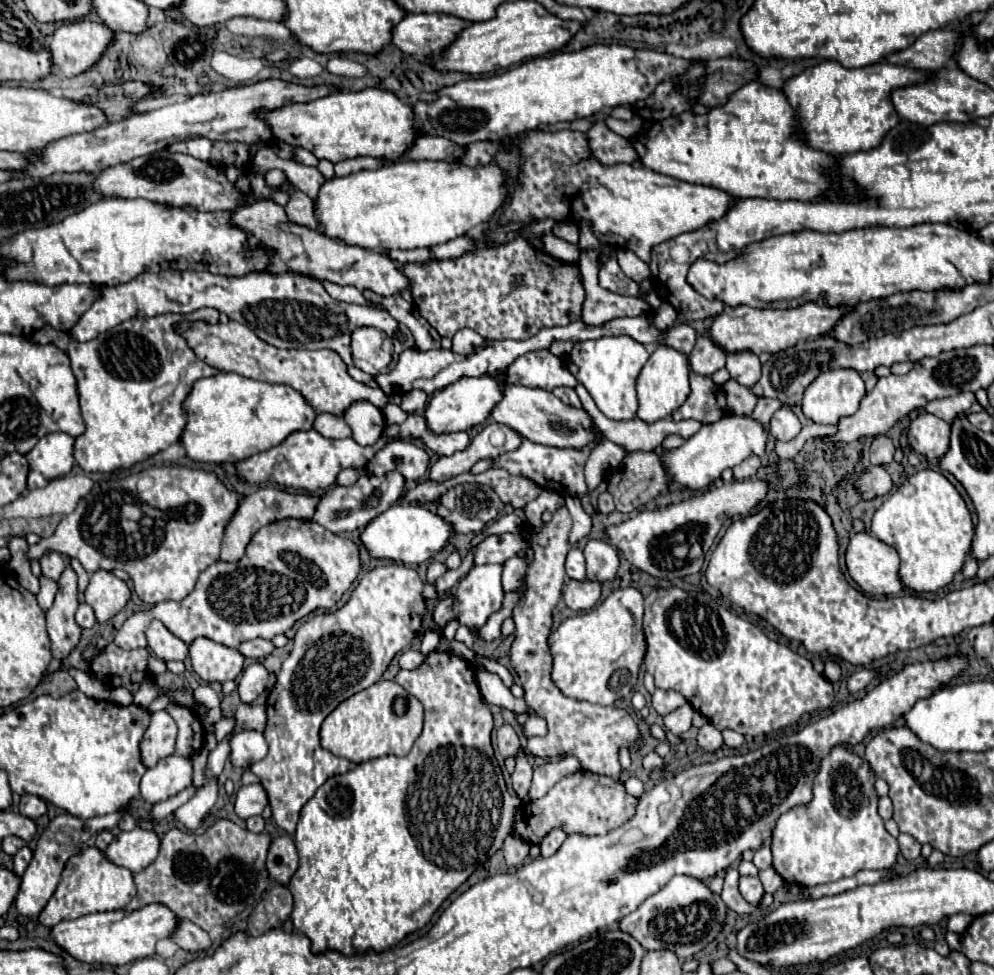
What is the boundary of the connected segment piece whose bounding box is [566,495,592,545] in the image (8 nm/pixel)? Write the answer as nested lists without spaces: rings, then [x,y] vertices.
[[[566,497],[566,507],[574,519],[574,525],[572,525],[572,531],[570,531],[570,545],[574,545],[578,539],[586,537],[590,533],[590,527],[592,527],[592,519],[590,515],[582,509],[580,505],[580,499],[578,497]]]

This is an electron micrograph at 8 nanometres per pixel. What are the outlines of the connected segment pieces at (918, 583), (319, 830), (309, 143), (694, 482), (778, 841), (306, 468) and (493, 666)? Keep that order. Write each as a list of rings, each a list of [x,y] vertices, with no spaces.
[[[922,469],[916,475],[908,477],[884,503],[882,507],[874,513],[872,517],[872,533],[884,541],[886,545],[892,545],[898,555],[900,555],[900,581],[918,593],[932,593],[942,587],[946,587],[954,575],[962,569],[964,557],[970,549],[972,537],[974,537],[974,525],[970,511],[956,491],[956,487],[938,471],[932,469]]]
[[[434,651],[426,657],[426,661],[418,669],[398,671],[394,681],[398,685],[402,685],[408,693],[416,695],[420,699],[420,703],[424,705],[424,731],[416,739],[412,751],[406,757],[378,757],[378,759],[360,763],[356,769],[352,769],[344,775],[330,777],[316,791],[316,795],[302,807],[302,815],[300,815],[300,821],[298,821],[298,827],[294,833],[294,843],[296,843],[296,849],[300,855],[300,867],[288,883],[288,889],[292,891],[292,897],[294,897],[294,909],[292,909],[290,919],[296,927],[296,931],[310,937],[312,953],[316,953],[316,955],[326,953],[326,951],[338,951],[338,953],[350,957],[356,953],[366,953],[368,949],[374,949],[378,953],[388,951],[394,945],[398,945],[400,941],[404,941],[408,935],[412,935],[414,931],[426,927],[426,923],[430,923],[432,915],[438,911],[438,907],[444,903],[444,899],[448,899],[448,895],[454,893],[456,887],[460,887],[474,873],[478,857],[484,853],[484,847],[502,847],[504,837],[514,831],[514,817],[516,817],[518,807],[522,805],[522,801],[518,797],[510,795],[506,789],[502,771],[498,767],[498,761],[496,761],[492,745],[490,745],[492,713],[480,695],[480,687],[476,683],[476,673],[468,661],[464,661],[462,657],[458,657],[450,651]]]
[[[364,89],[358,93],[332,93],[312,103],[294,103],[282,109],[262,113],[272,127],[276,139],[294,147],[304,147],[318,159],[338,163],[356,157],[400,159],[408,151],[408,143],[416,139],[418,131],[412,127],[412,105],[402,103],[392,91]]]
[[[724,415],[716,423],[702,425],[702,429],[692,435],[682,447],[662,455],[664,467],[670,471],[674,483],[680,483],[684,489],[704,489],[710,487],[720,473],[728,467],[736,467],[740,461],[752,455],[764,455],[768,439],[768,427],[752,417],[742,415]]]
[[[842,745],[834,747],[816,775],[812,803],[790,809],[776,823],[772,833],[774,869],[790,883],[814,887],[852,877],[864,869],[892,867],[900,849],[884,829],[876,805],[874,777],[868,763]]]
[[[314,429],[296,431],[280,445],[264,451],[264,453],[252,455],[246,461],[240,461],[238,473],[248,483],[274,483],[276,481],[278,485],[286,485],[286,487],[294,487],[294,489],[320,491],[320,489],[328,489],[336,481],[336,475],[342,469],[366,465],[368,459],[372,459],[372,455],[376,455],[376,451],[380,451],[388,441],[390,441],[388,435],[382,435],[374,445],[362,447],[352,437],[336,441],[336,439],[322,437]]]
[[[475,654],[475,658],[487,671],[497,674],[507,687],[510,688],[512,685],[514,685],[514,679],[508,669],[497,661],[494,661],[495,659],[490,657],[481,657],[478,654]]]

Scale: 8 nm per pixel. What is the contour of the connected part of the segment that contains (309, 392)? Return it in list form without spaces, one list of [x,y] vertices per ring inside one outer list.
[[[204,321],[180,323],[178,331],[186,337],[194,353],[208,365],[226,373],[232,371],[250,379],[262,379],[266,383],[286,383],[298,389],[304,395],[304,399],[316,409],[316,413],[326,411],[332,415],[344,415],[344,411],[354,401],[370,401],[378,409],[384,409],[384,405],[388,403],[388,397],[380,391],[380,387],[368,387],[364,383],[354,381],[346,371],[346,363],[340,359],[340,355],[336,355],[336,351],[278,349],[258,339],[258,335],[252,329],[236,321],[218,323],[218,325],[208,325]]]

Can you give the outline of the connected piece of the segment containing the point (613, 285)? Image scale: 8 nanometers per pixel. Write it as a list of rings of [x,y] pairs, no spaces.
[[[608,257],[604,267],[600,269],[600,285],[604,289],[612,289],[612,293],[618,295],[638,295],[638,283],[628,279],[622,271],[620,265],[616,263],[616,257]]]

